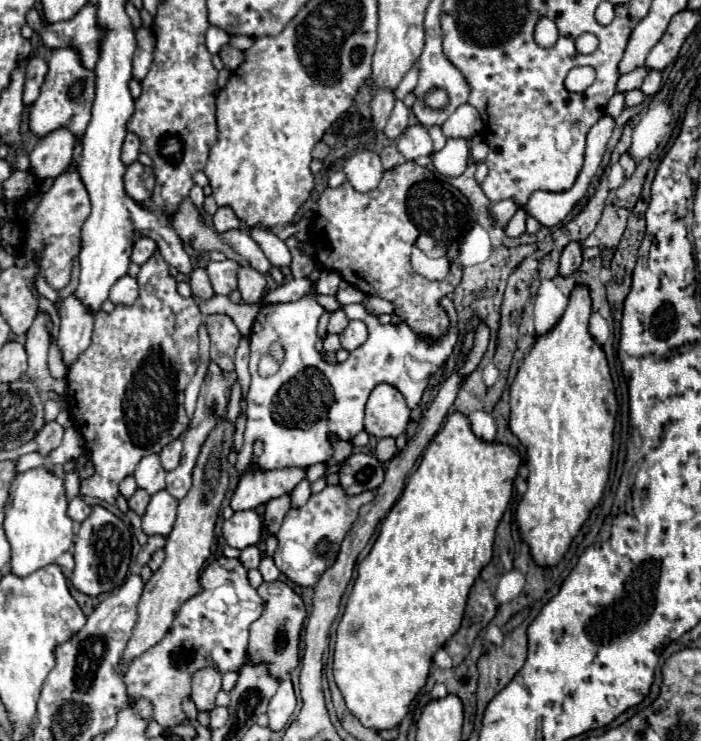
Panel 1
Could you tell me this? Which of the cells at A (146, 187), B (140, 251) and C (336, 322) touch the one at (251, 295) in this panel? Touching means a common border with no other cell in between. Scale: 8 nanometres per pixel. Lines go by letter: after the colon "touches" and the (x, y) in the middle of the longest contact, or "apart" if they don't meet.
A: apart
B: apart
C: apart

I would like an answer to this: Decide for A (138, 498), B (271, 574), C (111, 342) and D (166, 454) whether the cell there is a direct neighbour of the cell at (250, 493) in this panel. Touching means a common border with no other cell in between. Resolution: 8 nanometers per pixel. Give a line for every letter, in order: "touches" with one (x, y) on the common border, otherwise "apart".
A: apart
B: apart
C: apart
D: apart

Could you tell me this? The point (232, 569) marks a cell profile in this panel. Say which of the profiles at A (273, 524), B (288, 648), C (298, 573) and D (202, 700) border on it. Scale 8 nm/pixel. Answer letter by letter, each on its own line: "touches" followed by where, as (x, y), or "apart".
A: apart
B: touches (255, 619)
C: apart
D: touches (200, 669)

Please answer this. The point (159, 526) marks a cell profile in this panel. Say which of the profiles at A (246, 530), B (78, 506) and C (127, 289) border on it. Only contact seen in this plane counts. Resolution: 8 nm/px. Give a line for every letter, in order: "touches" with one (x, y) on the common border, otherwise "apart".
A: apart
B: apart
C: apart

